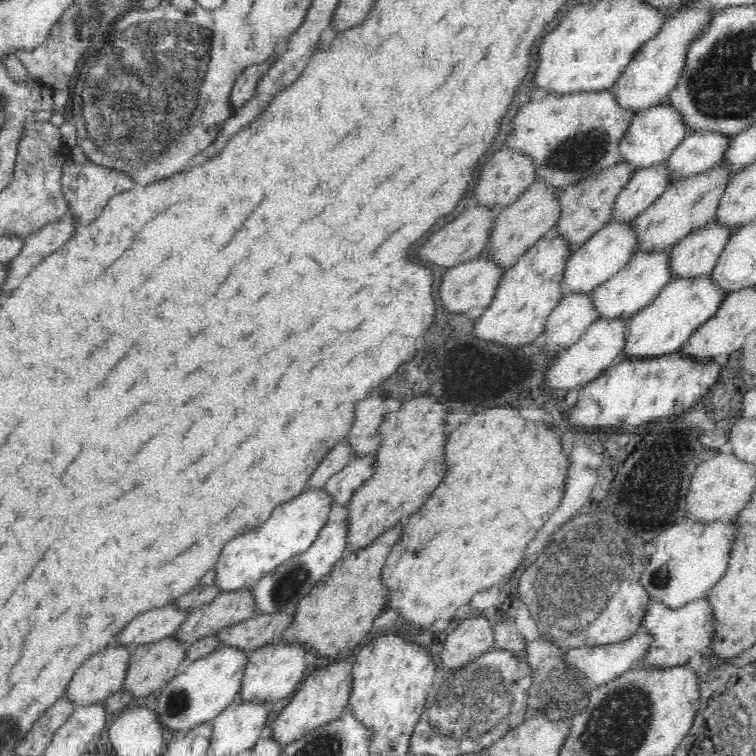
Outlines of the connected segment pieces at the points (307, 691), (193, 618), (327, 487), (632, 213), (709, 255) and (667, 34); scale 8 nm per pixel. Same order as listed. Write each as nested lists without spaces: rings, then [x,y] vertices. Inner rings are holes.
[[[335,662],[315,670],[301,681],[284,710],[270,722],[271,740],[280,748],[301,740],[306,734],[341,717],[346,711],[351,689],[351,662]]]
[[[251,589],[222,592],[206,605],[190,611],[172,637],[180,644],[194,644],[195,641],[210,637],[221,628],[241,623],[254,614],[256,612]]]
[[[372,455],[364,458],[354,457],[342,470],[330,476],[320,489],[327,494],[331,504],[344,504],[354,489],[371,475],[372,464]]]
[[[665,163],[635,171],[618,191],[608,222],[631,222],[638,213],[648,208],[669,186],[666,171]]]
[[[710,221],[699,232],[691,233],[668,250],[668,271],[672,279],[694,279],[709,276],[726,243],[729,242],[733,231],[722,229],[714,221]]]
[[[690,8],[679,11],[678,15],[664,23],[658,35],[637,48],[633,59],[622,69],[615,84],[608,90],[613,95],[615,103],[622,110],[634,114],[663,103],[667,94],[675,87],[683,69],[687,44],[696,35],[702,34],[713,14],[714,11],[705,8]]]

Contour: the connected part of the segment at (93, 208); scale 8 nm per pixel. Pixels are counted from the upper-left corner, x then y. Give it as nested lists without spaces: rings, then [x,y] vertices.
[[[70,159],[63,160],[59,181],[61,195],[67,204],[67,214],[73,220],[74,229],[90,224],[94,217],[99,215],[111,196],[130,191],[134,187],[134,182],[123,172],[111,171],[109,168],[99,167],[90,162],[78,164]]]

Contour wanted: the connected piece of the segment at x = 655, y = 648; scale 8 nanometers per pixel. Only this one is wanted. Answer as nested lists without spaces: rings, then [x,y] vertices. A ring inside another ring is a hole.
[[[705,597],[694,600],[682,608],[676,608],[676,610],[670,610],[660,603],[650,602],[643,614],[638,633],[646,634],[651,641],[635,667],[660,670],[686,664],[706,648],[709,643],[712,622],[713,619],[711,619],[711,612]]]

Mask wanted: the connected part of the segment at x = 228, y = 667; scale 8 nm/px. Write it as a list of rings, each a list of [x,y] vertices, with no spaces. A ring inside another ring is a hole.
[[[219,646],[208,655],[183,664],[178,674],[160,688],[155,710],[160,727],[183,734],[217,718],[237,698],[246,656],[246,653],[229,646]]]

